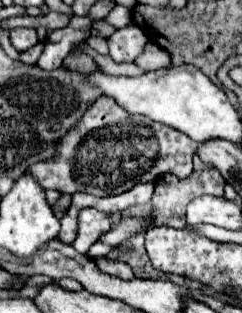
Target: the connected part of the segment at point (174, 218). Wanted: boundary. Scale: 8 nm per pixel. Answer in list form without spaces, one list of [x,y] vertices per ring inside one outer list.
[[[216,168],[192,172],[180,180],[174,174],[162,174],[156,180],[152,196],[152,222],[154,226],[186,228],[186,204],[202,194],[222,196],[224,178]]]

